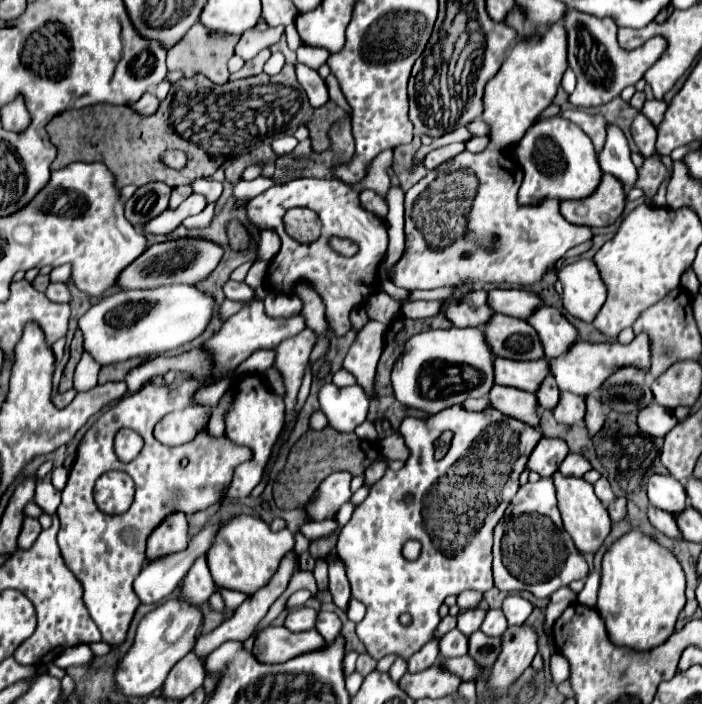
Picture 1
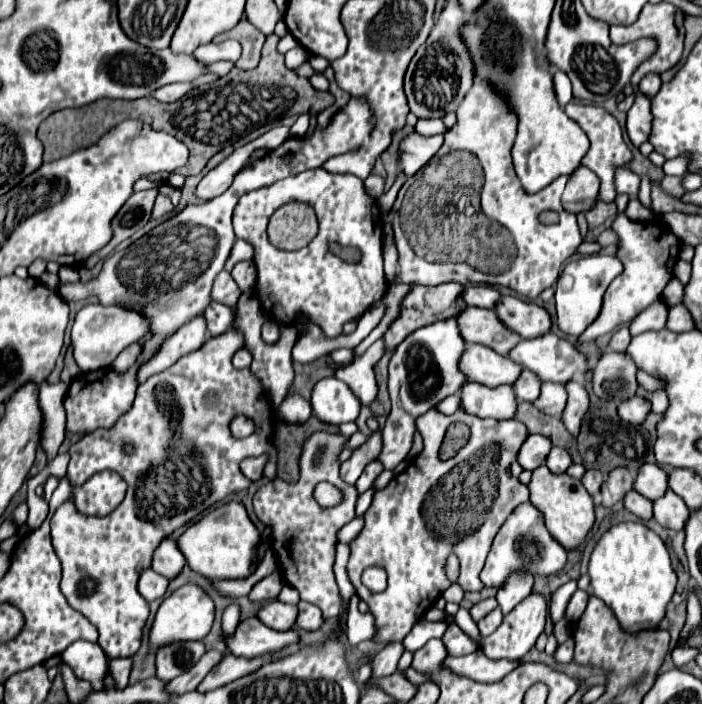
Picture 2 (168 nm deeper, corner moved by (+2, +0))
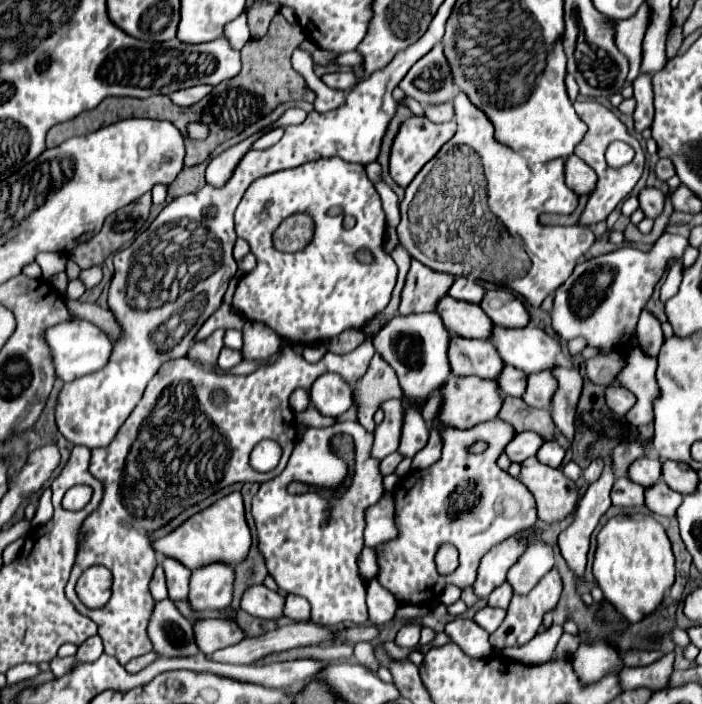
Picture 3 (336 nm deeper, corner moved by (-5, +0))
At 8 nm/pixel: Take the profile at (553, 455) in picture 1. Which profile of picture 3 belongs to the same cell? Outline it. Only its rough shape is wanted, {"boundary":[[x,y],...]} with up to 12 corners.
{"boundary":[[519,432],[505,448],[511,462],[537,456],[541,436]]}

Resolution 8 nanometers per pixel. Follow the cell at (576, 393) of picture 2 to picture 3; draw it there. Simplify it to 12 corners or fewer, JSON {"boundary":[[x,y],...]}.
{"boundary":[[557,366],[559,388],[551,416],[573,440],[583,378],[575,368]]}

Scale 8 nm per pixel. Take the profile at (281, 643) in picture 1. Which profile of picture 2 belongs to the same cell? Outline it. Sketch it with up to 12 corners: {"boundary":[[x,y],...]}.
{"boundary":[[258,618],[242,620],[224,644],[234,656],[254,658],[296,644]]}

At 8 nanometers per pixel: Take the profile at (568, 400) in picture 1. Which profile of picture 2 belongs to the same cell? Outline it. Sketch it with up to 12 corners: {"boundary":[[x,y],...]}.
{"boundary":[[542,382],[534,406],[550,416],[560,416],[566,406],[562,384]]}

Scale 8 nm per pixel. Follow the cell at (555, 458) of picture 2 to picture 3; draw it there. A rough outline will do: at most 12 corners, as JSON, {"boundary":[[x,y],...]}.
{"boundary":[[555,440],[545,442],[537,460],[559,468],[565,450]]}

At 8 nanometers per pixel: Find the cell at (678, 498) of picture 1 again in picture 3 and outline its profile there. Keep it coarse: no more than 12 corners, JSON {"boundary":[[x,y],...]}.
{"boundary":[[639,458],[629,478],[643,488],[661,480],[657,458]]}

